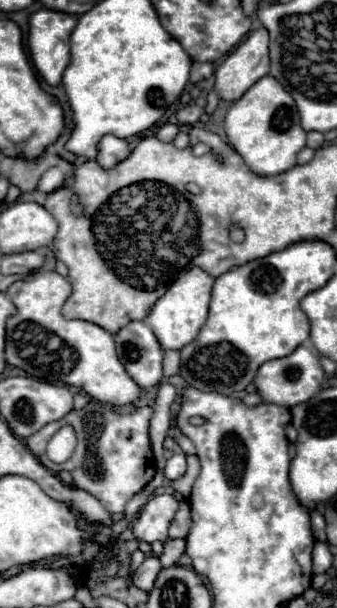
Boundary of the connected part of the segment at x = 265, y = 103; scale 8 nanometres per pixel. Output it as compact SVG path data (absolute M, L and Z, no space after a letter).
M272 77L258 79L226 113L224 129L230 145L242 155L246 165L262 175L278 175L296 165L296 153L306 147L306 131L298 121L298 109L290 93Z

